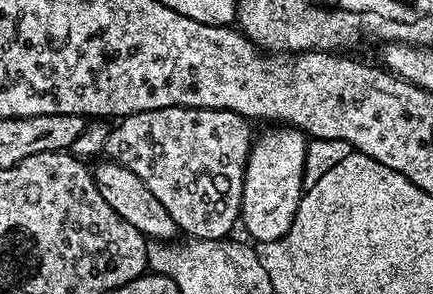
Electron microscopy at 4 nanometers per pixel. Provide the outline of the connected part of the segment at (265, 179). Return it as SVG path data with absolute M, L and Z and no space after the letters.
M269 127L265 134L254 140L243 179L240 224L257 243L274 241L291 227L301 195L307 188L305 181L306 134L292 127Z

